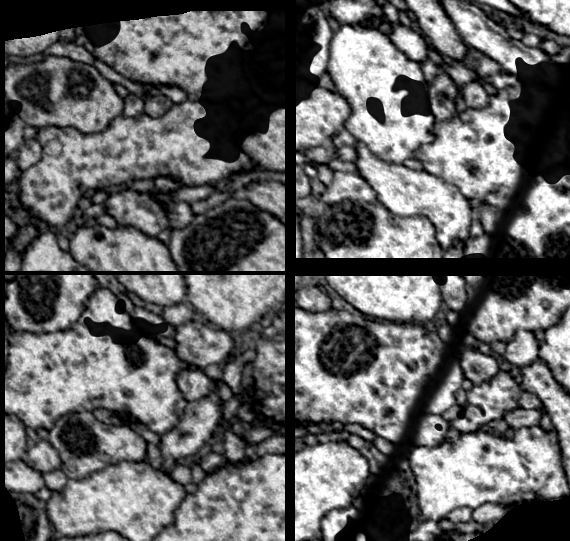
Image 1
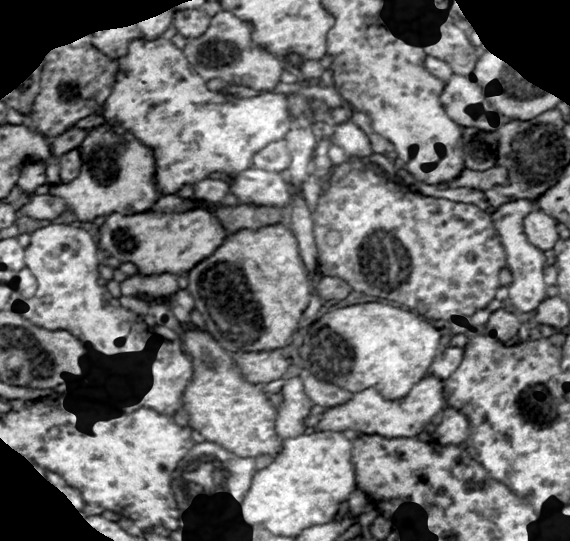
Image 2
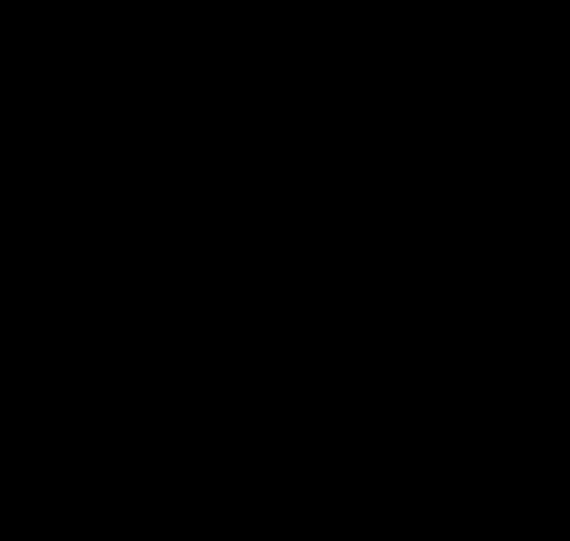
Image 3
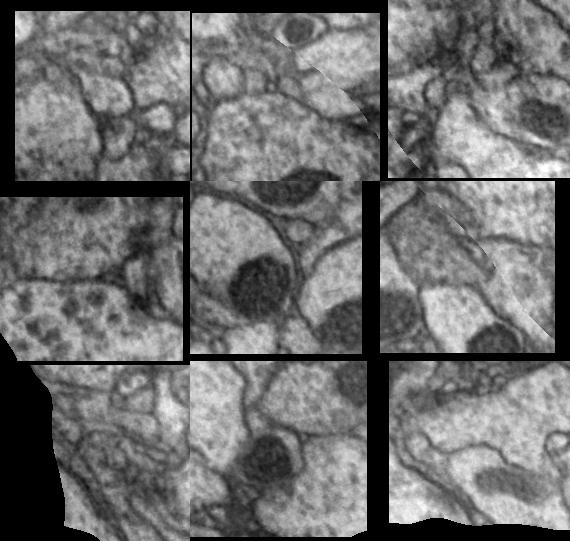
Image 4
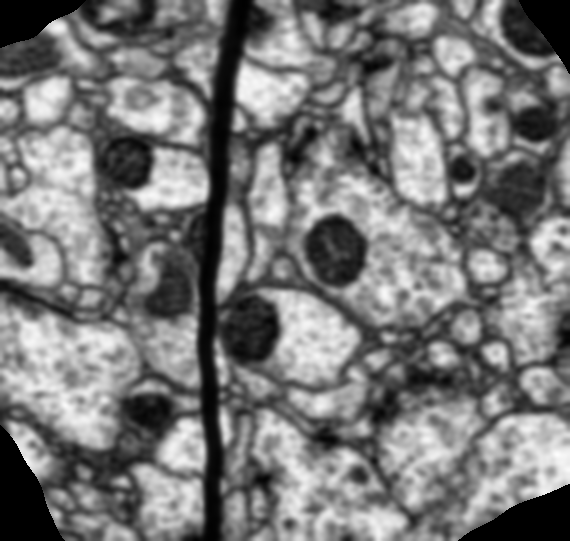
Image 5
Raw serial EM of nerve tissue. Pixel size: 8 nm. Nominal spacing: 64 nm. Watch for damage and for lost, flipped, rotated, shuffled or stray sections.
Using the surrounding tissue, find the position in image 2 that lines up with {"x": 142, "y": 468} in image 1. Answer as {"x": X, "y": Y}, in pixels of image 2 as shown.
{"x": 275, "y": 59}

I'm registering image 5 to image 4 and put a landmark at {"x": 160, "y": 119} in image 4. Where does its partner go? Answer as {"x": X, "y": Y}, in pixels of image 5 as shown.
{"x": 493, "y": 353}

